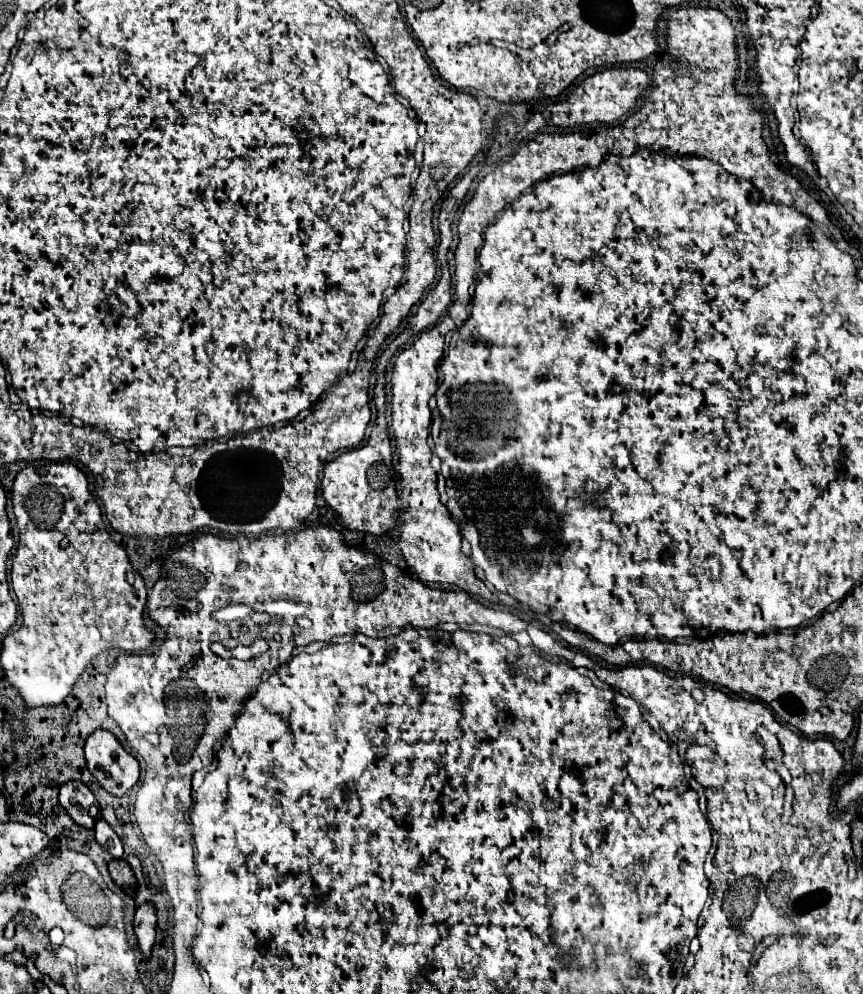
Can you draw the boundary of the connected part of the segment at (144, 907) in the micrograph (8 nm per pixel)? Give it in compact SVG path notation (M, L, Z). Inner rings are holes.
M145 902L139 906L139 910L135 912L133 926L135 926L137 940L139 940L139 948L143 956L149 958L151 948L155 944L155 928L157 928L157 912L151 902Z

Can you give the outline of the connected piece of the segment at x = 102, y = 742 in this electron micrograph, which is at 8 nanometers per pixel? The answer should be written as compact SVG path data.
M95 730L87 742L85 742L85 760L87 760L87 768L89 772L97 778L97 782L115 796L123 796L125 792L129 792L137 780L139 780L139 762L123 750L123 746L119 744L119 740L109 732L109 730Z

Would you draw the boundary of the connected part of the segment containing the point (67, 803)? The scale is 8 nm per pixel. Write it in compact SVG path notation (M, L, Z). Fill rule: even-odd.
M79 780L65 782L59 788L59 804L83 828L93 828L99 818L99 806L93 792Z

